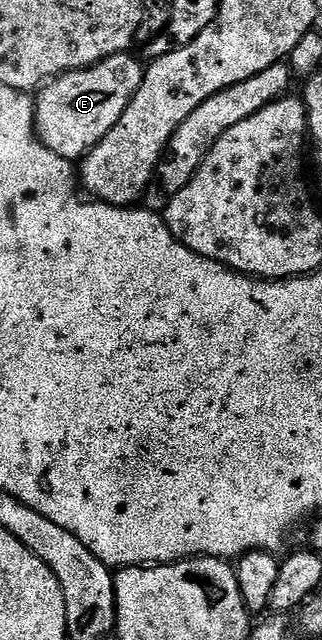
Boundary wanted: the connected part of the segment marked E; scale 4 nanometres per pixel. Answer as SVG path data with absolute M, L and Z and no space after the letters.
M121 52L90 68L57 76L36 96L34 127L38 139L48 146L48 150L60 154L60 158L81 161L112 130L112 126L120 122L124 110L128 110L128 102L132 102L136 90L140 90L143 71L143 61L138 61L134 54Z

